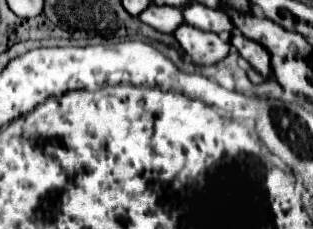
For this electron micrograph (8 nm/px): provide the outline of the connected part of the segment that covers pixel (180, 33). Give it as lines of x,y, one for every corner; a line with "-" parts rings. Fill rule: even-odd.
181,24
175,30
175,38
195,64
215,64
229,54
227,40
223,40
219,34
197,30
189,24

